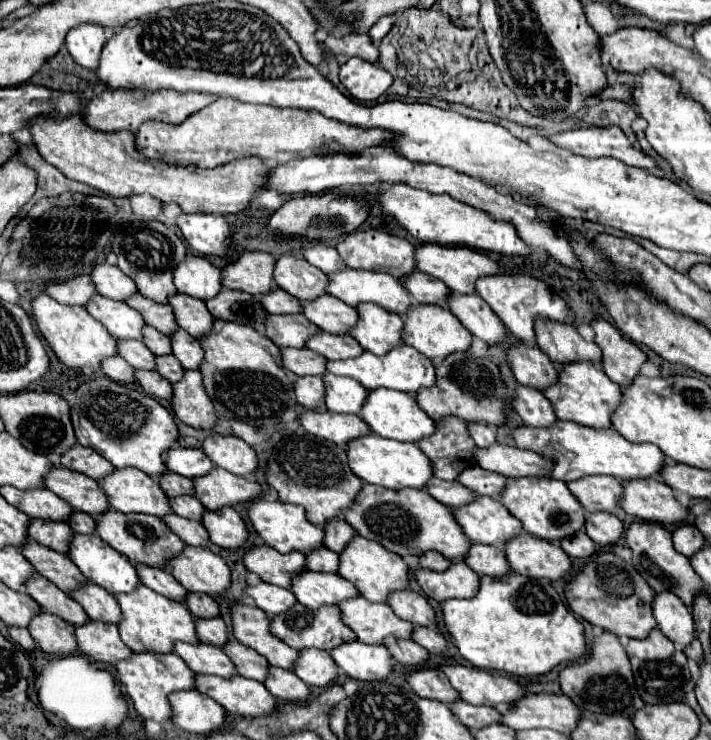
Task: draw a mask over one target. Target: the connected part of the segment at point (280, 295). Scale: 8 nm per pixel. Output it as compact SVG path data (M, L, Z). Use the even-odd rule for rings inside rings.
M271 290L259 298L261 306L269 314L297 314L299 312L299 300L291 298L285 290Z

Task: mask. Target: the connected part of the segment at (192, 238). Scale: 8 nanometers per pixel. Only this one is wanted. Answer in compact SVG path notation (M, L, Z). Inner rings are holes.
M181 214L177 218L177 226L183 232L185 240L199 254L223 256L231 248L231 230L223 216L219 214Z

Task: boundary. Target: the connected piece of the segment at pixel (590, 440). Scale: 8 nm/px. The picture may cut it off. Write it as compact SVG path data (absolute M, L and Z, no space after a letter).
M557 420L549 428L533 428L527 424L511 426L511 436L515 440L515 446L521 450L533 450L543 458L553 460L551 478L571 482L589 474L609 474L619 480L633 480L633 478L651 478L657 476L665 458L663 452L657 450L657 446L651 446L647 442L633 444L627 442L617 430L595 430L587 426L579 426L577 422L569 420Z

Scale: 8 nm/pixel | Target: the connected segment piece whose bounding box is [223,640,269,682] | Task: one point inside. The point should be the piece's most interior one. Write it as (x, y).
(248, 664)

